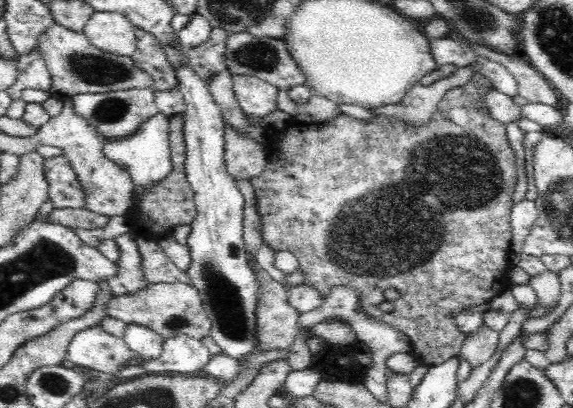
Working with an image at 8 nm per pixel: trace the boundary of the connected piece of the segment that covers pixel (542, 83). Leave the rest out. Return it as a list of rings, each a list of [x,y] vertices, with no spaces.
[[[470,43],[469,45],[472,45],[470,48],[480,57],[486,57],[504,65],[516,79],[519,95],[529,103],[543,103],[555,107],[557,98],[553,87],[523,55],[500,53],[477,44]]]

